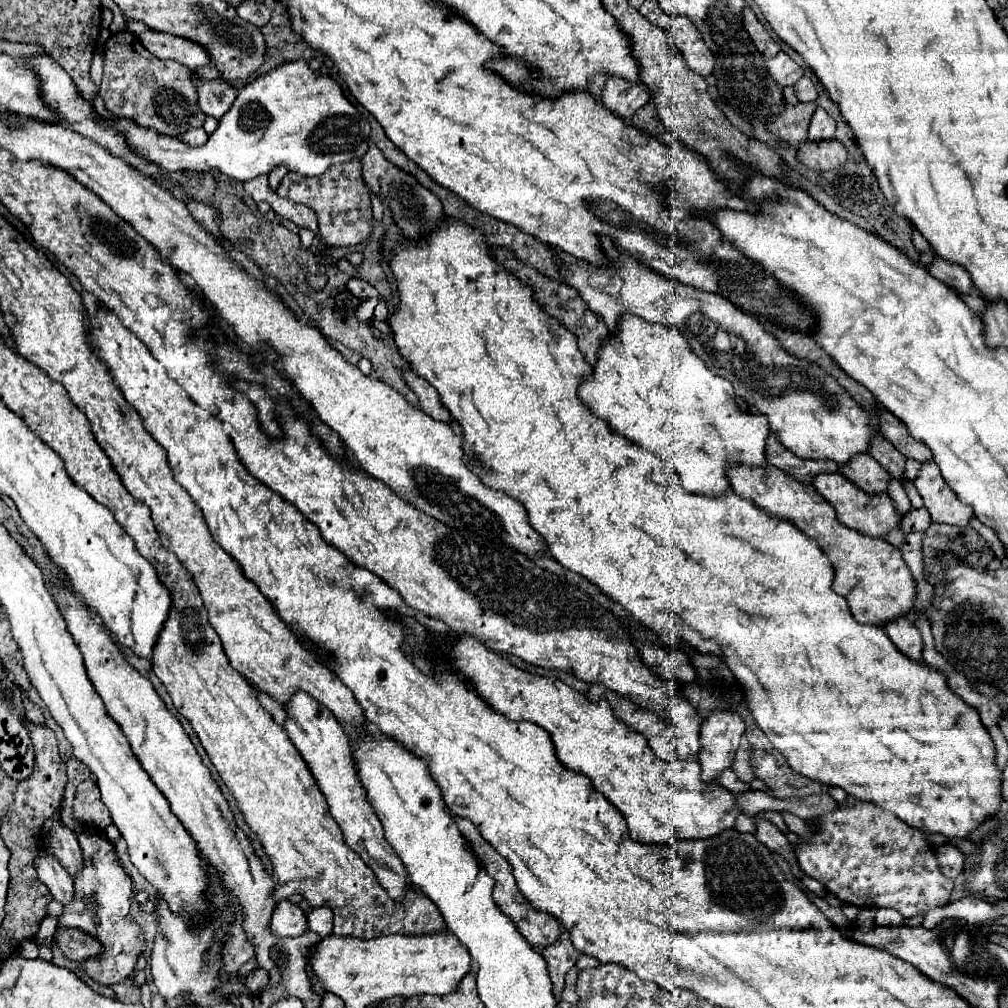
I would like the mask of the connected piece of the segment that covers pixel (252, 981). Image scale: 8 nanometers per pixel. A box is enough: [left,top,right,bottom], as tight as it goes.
[246,968,268,994]

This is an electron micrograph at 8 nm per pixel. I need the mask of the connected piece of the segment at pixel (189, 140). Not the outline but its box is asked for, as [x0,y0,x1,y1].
[182,128,208,146]

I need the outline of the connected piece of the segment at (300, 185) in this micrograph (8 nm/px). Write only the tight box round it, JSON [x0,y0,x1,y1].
[278,160,372,246]

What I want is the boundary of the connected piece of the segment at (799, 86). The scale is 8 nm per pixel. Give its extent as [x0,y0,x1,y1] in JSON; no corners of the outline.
[794,76,818,102]

